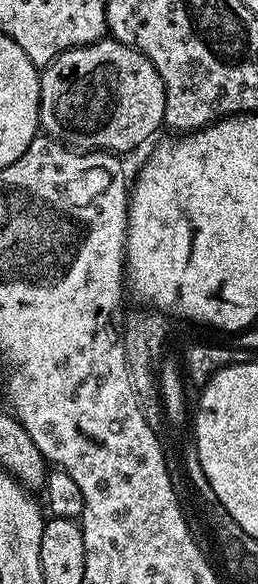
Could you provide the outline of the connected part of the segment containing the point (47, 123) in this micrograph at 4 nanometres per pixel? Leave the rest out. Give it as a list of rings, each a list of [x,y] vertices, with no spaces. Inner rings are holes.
[[[113,39],[94,41],[61,53],[41,70],[39,119],[45,136],[75,151],[105,151],[126,155],[164,125],[166,92],[156,67],[139,49]]]

